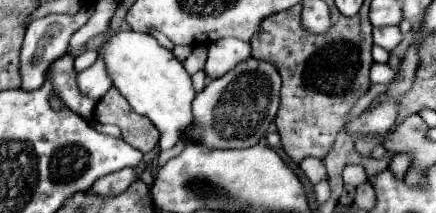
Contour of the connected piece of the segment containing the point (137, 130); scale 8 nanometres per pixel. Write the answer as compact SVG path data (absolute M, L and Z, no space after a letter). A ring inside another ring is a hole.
M110 88L108 94L98 100L94 108L94 118L100 124L116 124L122 130L122 140L126 140L140 152L150 152L158 146L160 134L156 126L148 118L132 112L130 104L124 96L120 96L116 88Z

